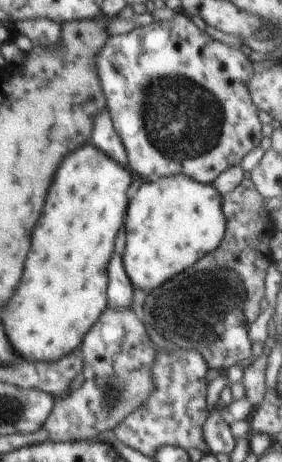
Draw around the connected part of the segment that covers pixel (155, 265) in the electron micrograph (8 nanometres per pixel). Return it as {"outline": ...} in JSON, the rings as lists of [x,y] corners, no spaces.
{"outline":[[[184,175],[143,182],[126,217],[123,264],[134,289],[150,293],[218,249],[226,227],[221,199],[213,185],[202,185]]]}

